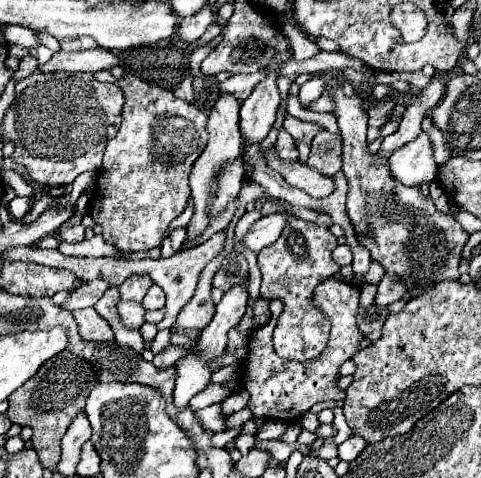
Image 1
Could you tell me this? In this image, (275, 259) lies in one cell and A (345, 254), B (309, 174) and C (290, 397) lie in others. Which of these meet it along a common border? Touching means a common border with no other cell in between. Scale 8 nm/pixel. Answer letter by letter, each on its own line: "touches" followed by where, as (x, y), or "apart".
A: touches (333, 258)
B: apart
C: touches (318, 308)

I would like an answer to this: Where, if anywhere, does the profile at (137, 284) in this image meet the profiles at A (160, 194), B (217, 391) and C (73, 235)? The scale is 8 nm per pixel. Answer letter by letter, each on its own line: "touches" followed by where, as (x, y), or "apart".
A: apart
B: apart
C: apart

